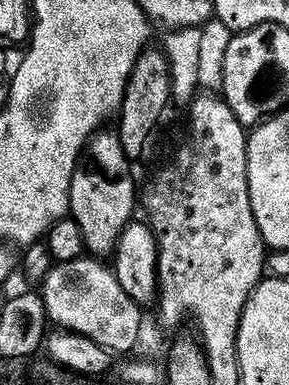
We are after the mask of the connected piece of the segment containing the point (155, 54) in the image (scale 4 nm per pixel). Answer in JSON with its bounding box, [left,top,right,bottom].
[115,46,173,162]

